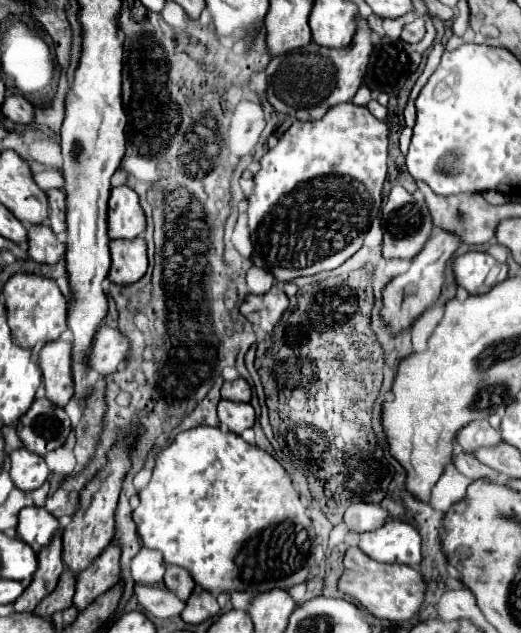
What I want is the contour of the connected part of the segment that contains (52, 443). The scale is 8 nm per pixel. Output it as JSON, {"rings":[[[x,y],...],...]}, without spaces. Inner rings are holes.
{"rings":[[[36,399],[18,419],[18,437],[24,441],[26,449],[38,455],[62,447],[68,435],[70,417],[62,407],[48,399]]]}

